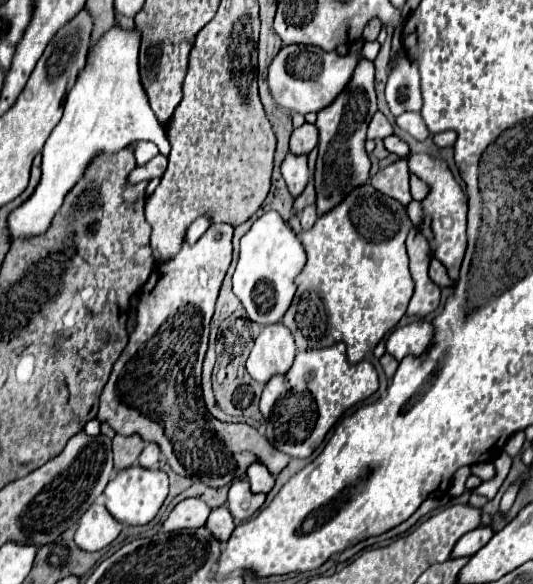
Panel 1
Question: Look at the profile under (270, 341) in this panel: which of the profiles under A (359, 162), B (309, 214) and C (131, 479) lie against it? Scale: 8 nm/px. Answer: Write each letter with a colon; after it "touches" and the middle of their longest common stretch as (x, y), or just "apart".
A: apart
B: apart
C: apart

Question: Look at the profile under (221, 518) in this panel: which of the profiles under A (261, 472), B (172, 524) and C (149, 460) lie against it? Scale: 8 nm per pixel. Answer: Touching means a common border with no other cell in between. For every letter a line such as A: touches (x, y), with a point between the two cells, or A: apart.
A: apart
B: touches (207, 517)
C: apart

